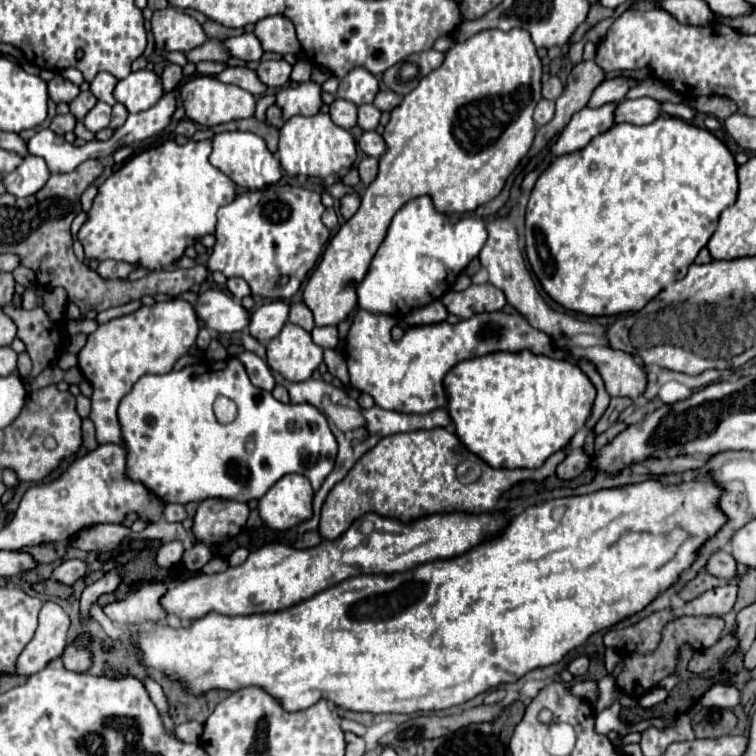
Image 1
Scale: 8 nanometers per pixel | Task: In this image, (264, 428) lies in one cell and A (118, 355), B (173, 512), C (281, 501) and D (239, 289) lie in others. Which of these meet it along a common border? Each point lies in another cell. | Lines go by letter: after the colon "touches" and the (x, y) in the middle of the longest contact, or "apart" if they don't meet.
A: touches (126, 394)
B: touches (174, 502)
C: touches (285, 475)
D: apart

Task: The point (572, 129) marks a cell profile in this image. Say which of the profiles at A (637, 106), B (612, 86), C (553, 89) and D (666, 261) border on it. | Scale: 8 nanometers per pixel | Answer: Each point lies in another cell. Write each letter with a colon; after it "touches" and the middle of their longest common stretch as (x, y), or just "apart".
A: touches (614, 112)
B: touches (602, 105)
C: apart
D: touches (586, 144)

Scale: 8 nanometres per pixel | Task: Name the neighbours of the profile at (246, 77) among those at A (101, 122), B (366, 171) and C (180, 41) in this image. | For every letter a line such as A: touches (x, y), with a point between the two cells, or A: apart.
A: apart
B: apart
C: apart

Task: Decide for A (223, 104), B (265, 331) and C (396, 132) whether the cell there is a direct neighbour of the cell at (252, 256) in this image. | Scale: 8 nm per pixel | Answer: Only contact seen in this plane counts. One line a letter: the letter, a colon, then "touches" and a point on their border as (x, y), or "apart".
A: apart
B: touches (277, 299)
C: touches (323, 249)

